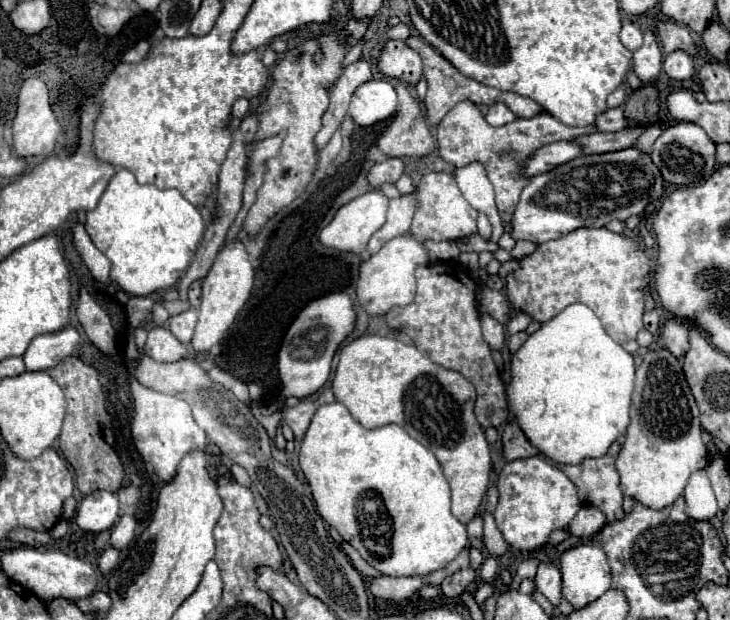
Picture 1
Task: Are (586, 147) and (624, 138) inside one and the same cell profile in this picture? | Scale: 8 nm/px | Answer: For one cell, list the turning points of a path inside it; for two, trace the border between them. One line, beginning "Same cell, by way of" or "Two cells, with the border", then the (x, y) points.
Same cell, by way of (591, 148)

